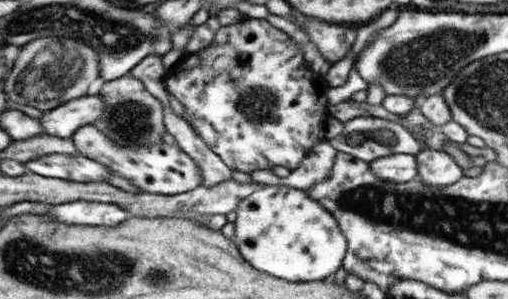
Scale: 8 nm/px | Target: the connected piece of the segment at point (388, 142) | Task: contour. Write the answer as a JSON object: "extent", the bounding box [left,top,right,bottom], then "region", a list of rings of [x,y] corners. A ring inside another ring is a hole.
{"extent":[327,117,424,164],"region":[[[357,117],[346,123],[342,133],[327,142],[338,153],[345,153],[361,159],[368,164],[372,161],[391,155],[418,155],[424,145],[416,142],[416,137],[401,124],[388,122],[382,118]]]}

